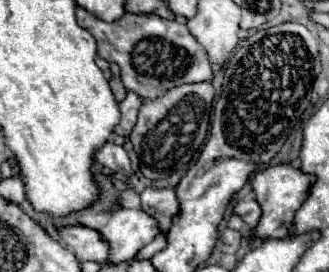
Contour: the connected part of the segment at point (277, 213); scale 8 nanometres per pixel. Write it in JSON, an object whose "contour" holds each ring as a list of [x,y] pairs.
{"contour":[[[289,164],[269,166],[269,168],[261,170],[261,172],[257,172],[251,186],[255,190],[255,200],[259,202],[263,214],[261,214],[259,222],[257,222],[257,226],[253,228],[253,238],[259,238],[259,240],[269,240],[271,238],[273,240],[273,238],[289,236],[293,216],[301,208],[301,204],[305,202],[311,184],[313,184],[313,176],[303,174],[297,168],[291,168]]]}

